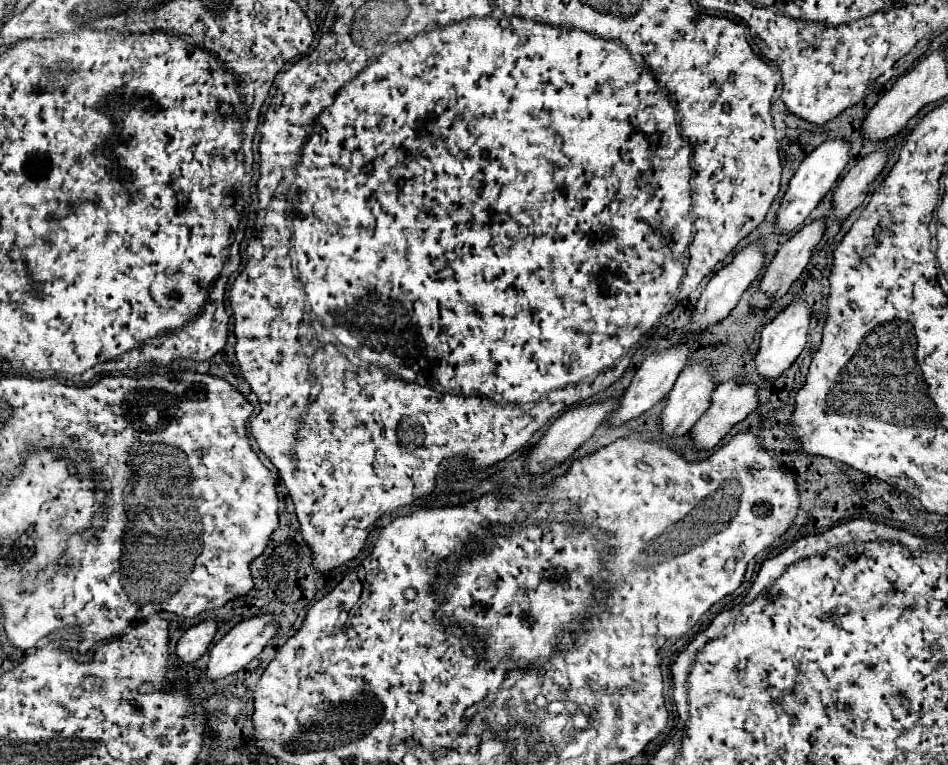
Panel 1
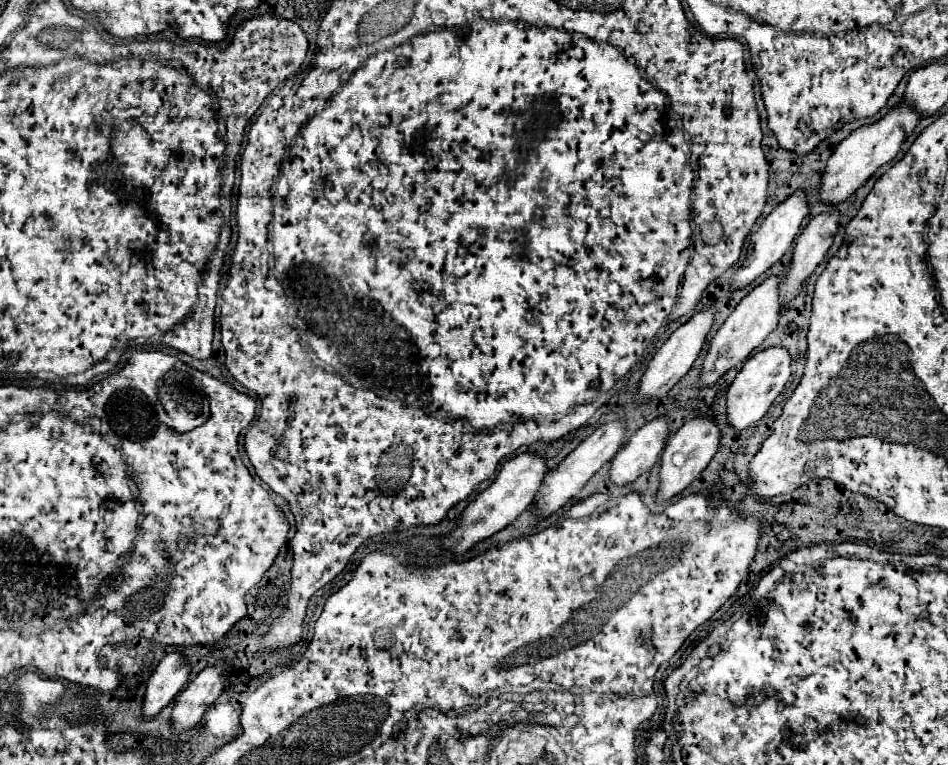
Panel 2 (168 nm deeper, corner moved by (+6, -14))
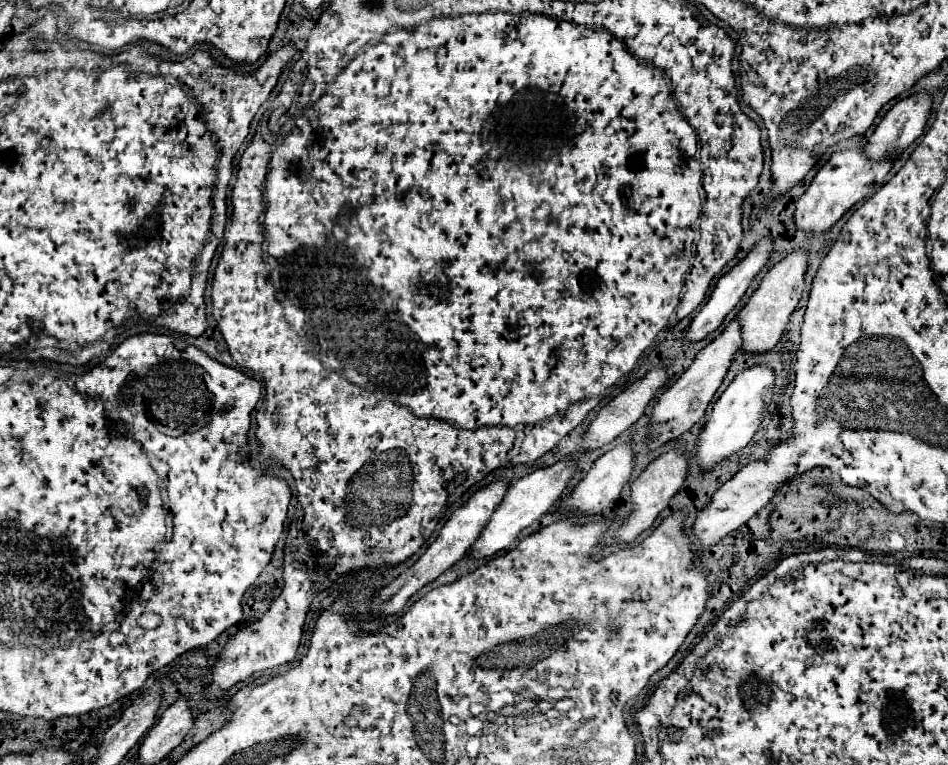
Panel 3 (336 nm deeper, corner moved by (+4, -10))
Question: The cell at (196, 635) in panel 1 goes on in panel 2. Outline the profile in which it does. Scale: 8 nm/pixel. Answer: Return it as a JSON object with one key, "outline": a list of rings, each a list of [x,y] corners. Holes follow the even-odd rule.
{"outline":[[[168,653],[148,679],[142,717],[154,719],[174,697],[184,689],[190,675],[190,665],[184,663],[180,653]]]}

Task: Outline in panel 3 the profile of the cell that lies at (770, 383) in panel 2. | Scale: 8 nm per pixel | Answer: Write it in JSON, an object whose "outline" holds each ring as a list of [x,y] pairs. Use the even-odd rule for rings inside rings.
{"outline":[[[754,365],[744,371],[740,371],[734,381],[728,385],[728,389],[720,395],[720,399],[714,403],[712,415],[702,427],[698,435],[698,451],[696,459],[702,469],[712,469],[722,459],[730,457],[738,449],[746,447],[748,441],[754,437],[756,429],[764,421],[764,411],[768,403],[772,401],[776,385],[776,373],[770,365]]]}

